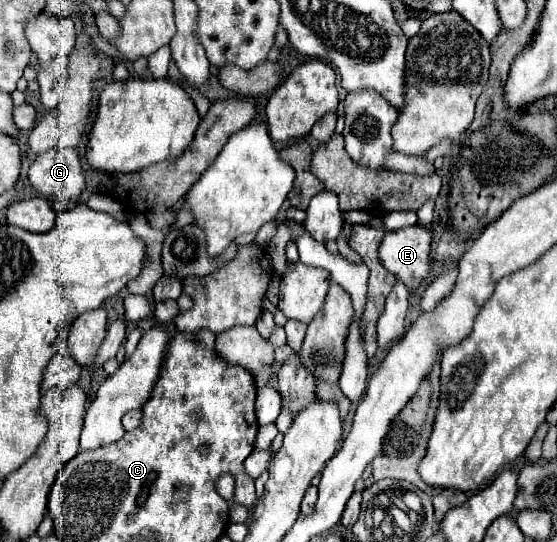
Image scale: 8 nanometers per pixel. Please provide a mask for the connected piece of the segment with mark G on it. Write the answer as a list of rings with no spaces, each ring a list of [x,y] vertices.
[[[52,148],[40,154],[28,170],[28,180],[32,188],[46,198],[60,196],[74,200],[86,190],[80,158],[74,148]]]

